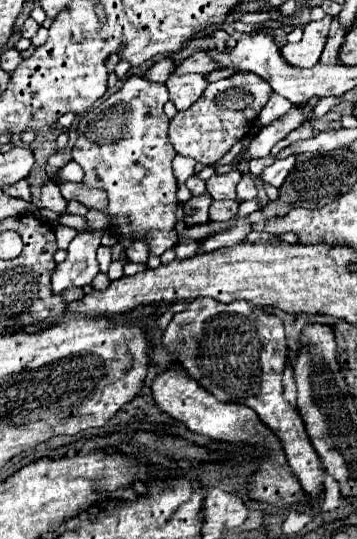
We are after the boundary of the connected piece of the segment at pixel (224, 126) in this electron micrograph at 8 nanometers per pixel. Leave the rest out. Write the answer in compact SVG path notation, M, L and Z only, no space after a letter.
M235 73L229 79L209 83L201 99L191 109L179 111L177 117L171 119L171 145L179 155L191 157L203 165L215 165L237 141L249 133L259 111L269 101L271 91L271 85L253 73Z

